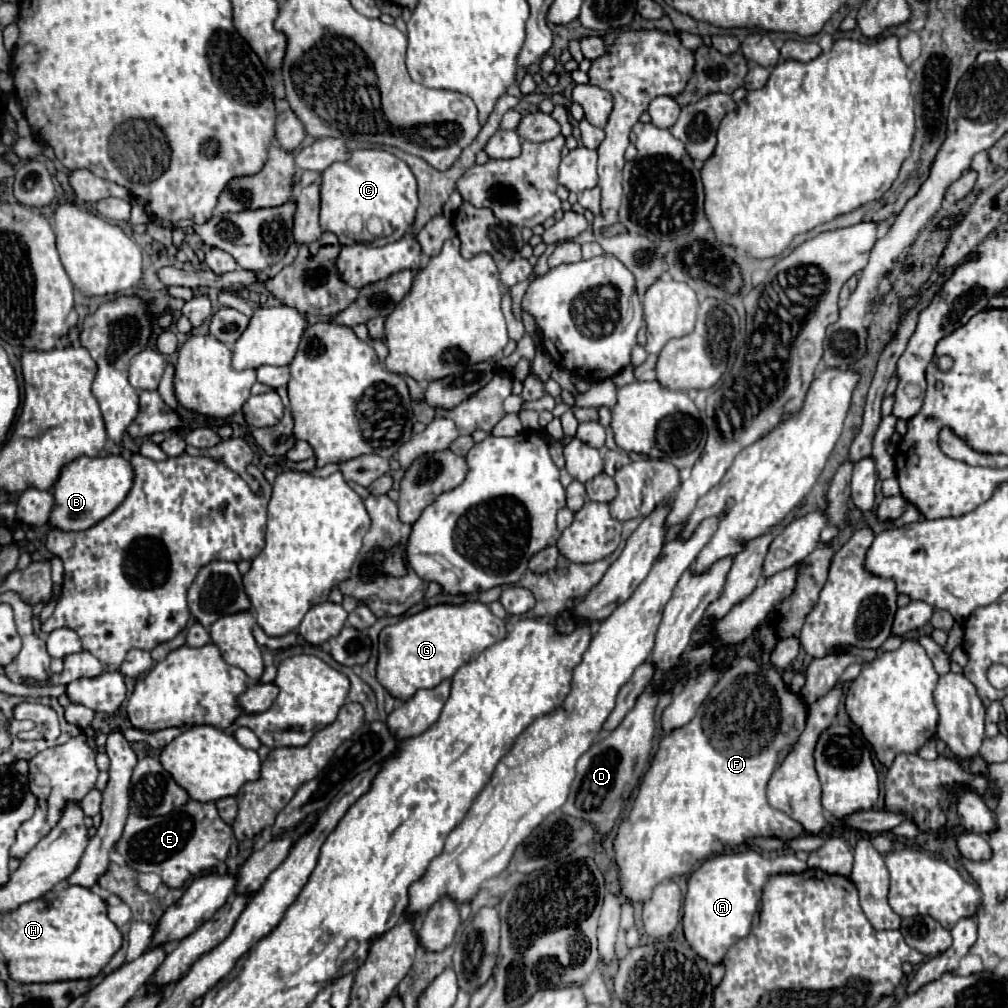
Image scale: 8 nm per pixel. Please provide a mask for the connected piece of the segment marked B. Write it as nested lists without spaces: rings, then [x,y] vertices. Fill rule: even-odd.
[[[81,456],[69,462],[61,470],[57,484],[53,484],[55,506],[49,516],[49,524],[65,532],[87,530],[105,516],[109,516],[125,500],[131,486],[133,486],[133,470],[123,456],[105,456],[105,458]]]

